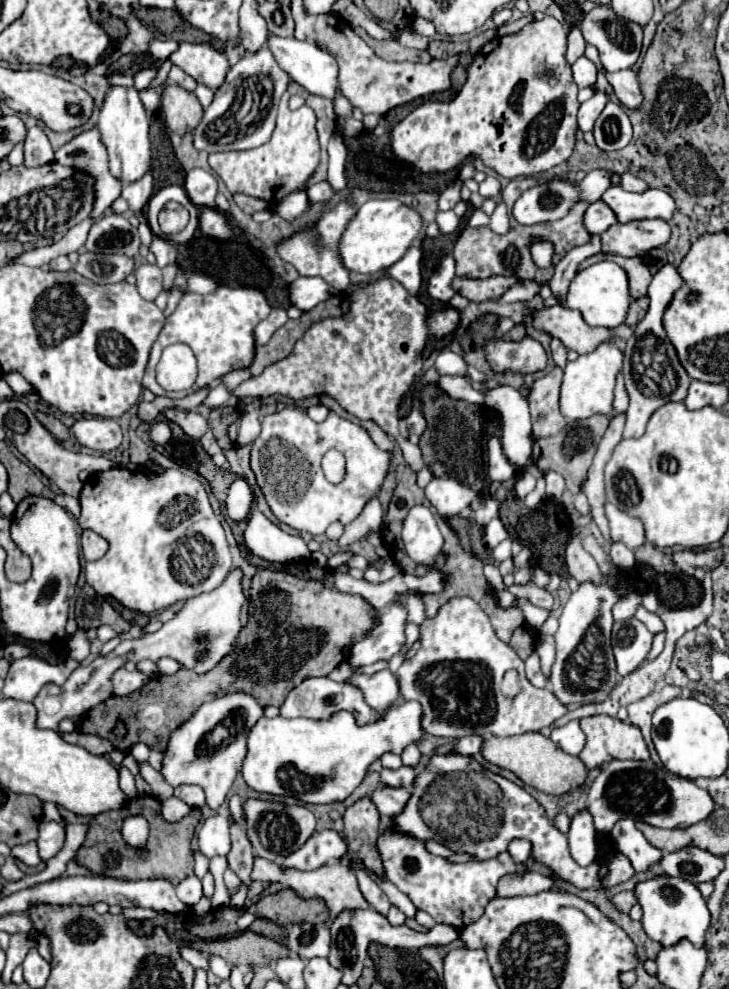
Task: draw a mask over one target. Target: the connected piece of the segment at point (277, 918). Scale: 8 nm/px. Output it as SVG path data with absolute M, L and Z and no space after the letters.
M289 889L259 899L247 911L283 927L289 923L321 923L329 919L329 911L321 899L297 899Z

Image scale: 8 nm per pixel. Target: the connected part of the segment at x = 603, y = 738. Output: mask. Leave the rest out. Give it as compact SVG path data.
M593 715L593 717L583 717L581 719L581 729L587 735L587 745L585 749L579 753L579 759L583 761L583 765L587 769L595 769L601 767L603 763L609 763L611 759L649 759L649 751L647 745L643 741L643 735L639 731L639 727L613 719L609 715Z

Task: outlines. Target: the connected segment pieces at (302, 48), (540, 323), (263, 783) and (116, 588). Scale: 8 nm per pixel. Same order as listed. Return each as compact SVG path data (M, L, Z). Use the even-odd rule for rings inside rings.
M269 33L265 45L273 53L273 57L277 59L279 67L289 77L293 77L293 81L297 81L301 87L305 87L311 95L321 95L321 97L327 97L327 99L335 97L335 91L337 91L337 63L329 53L321 51L313 43L305 43L305 41L299 41L295 37L279 37L279 35L273 35L273 33Z
M553 305L551 309L541 309L533 313L535 327L563 341L567 349L577 353L591 353L601 343L613 339L611 329L589 327L581 311L573 311L565 305Z
M403 701L367 725L359 725L351 711L337 711L329 719L263 717L249 733L243 777L259 793L291 795L303 803L343 801L361 785L369 765L383 753L401 755L407 745L423 739L421 717L419 701Z
M115 467L93 473L85 481L79 501L79 525L93 529L109 543L109 551L103 559L85 565L87 583L99 595L109 595L131 611L149 615L183 603L219 587L231 571L225 531L199 479L175 469L167 469L159 475ZM187 541L189 553L183 553L185 549L181 549L181 545L187 545ZM203 559L213 559L213 563L209 563L209 575L201 573Z

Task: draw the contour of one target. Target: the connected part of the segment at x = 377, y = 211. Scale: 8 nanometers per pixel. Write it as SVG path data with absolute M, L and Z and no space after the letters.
M373 199L361 205L339 241L339 257L347 271L373 275L397 263L421 229L421 215L397 199Z

